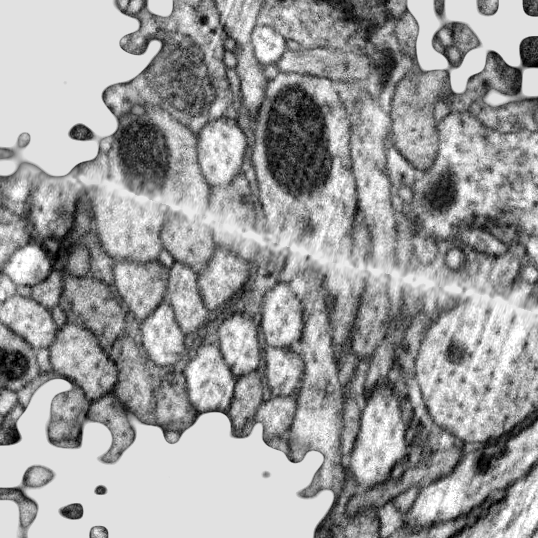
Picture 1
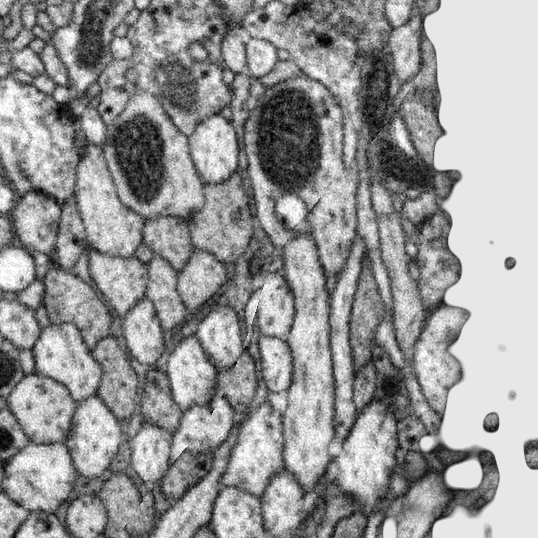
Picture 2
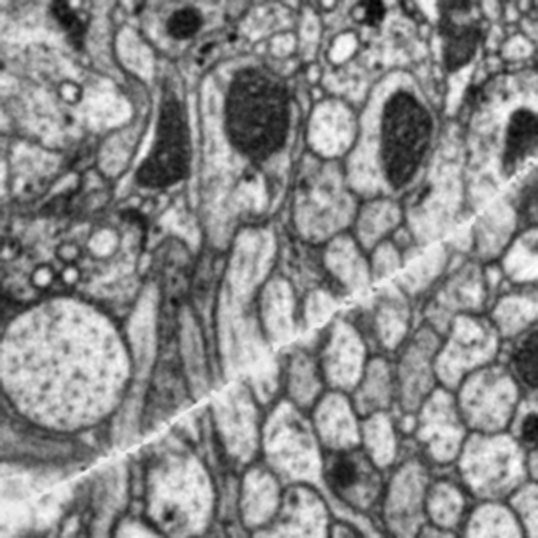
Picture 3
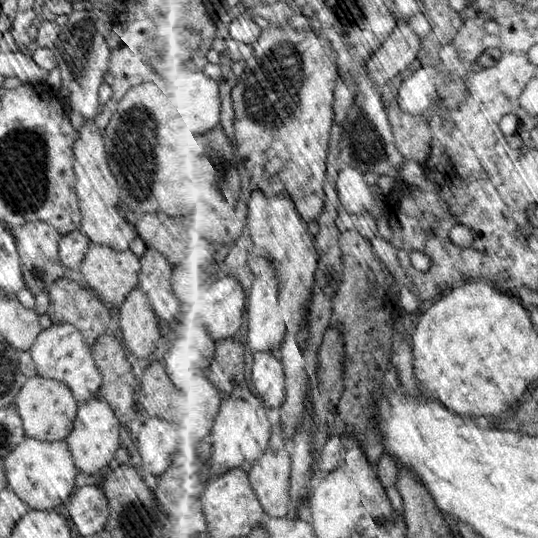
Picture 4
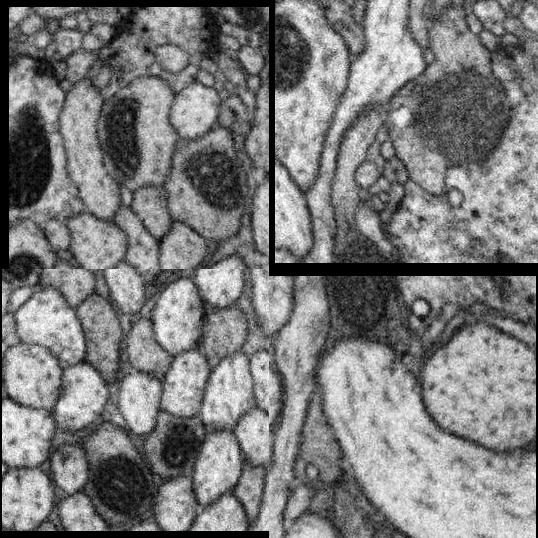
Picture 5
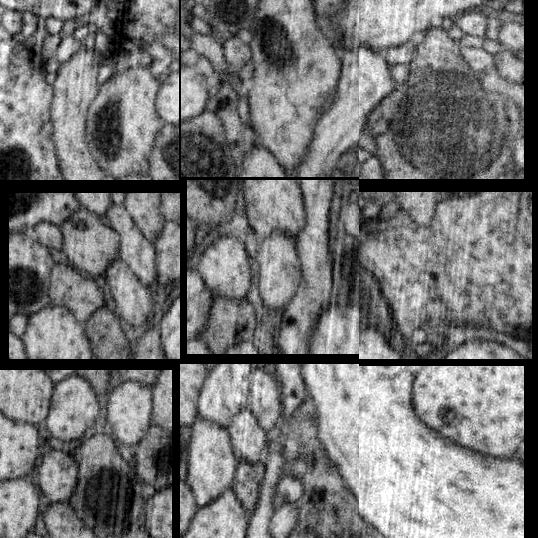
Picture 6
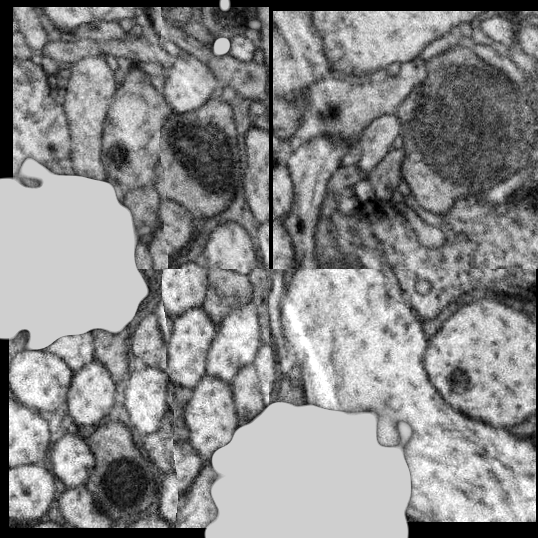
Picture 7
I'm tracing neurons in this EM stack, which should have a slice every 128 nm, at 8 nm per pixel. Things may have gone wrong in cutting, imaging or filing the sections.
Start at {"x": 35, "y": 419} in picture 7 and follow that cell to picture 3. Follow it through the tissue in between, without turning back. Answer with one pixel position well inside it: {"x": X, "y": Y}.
{"x": 491, "y": 466}

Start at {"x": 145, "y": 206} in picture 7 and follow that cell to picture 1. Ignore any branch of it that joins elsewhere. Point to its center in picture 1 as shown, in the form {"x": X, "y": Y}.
{"x": 190, "y": 240}

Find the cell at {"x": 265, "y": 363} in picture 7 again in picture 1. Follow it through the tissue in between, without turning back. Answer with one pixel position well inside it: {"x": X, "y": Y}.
{"x": 285, "y": 369}

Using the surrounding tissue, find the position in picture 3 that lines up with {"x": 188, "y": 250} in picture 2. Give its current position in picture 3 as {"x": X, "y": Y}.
{"x": 349, "y": 239}

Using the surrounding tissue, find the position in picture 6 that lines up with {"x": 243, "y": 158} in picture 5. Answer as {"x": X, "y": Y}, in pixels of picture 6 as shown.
{"x": 235, "y": 149}

